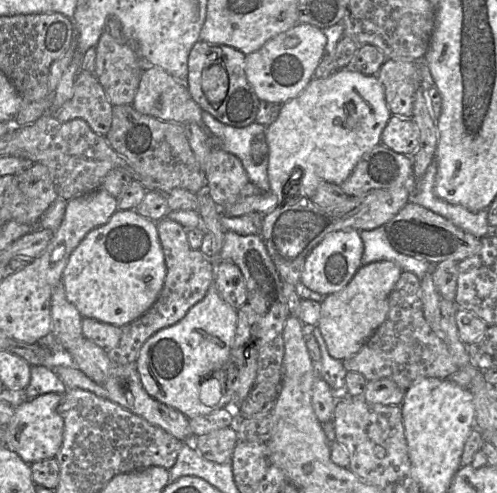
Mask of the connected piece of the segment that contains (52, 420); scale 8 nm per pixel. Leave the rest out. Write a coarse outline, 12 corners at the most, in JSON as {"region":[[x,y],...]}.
{"region":[[59,393],[14,407],[7,446],[26,463],[54,458],[64,437]]}

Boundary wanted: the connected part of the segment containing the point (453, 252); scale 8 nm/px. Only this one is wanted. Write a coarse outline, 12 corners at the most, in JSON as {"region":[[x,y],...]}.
{"region":[[411,200],[384,227],[396,251],[433,265],[481,238]]}

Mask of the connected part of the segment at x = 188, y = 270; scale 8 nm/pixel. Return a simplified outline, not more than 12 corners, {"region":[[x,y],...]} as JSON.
{"region":[[167,216],[156,226],[166,276],[139,318],[85,317],[83,336],[114,365],[135,364],[148,338],[178,322],[215,283],[214,261]]}

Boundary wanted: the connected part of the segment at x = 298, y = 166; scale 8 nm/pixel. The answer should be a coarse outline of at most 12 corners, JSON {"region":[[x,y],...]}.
{"region":[[341,68],[263,132],[278,206],[341,185],[392,114],[377,75]]}

